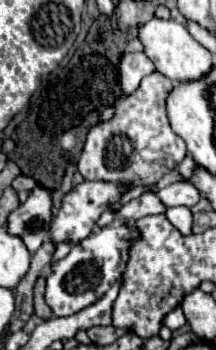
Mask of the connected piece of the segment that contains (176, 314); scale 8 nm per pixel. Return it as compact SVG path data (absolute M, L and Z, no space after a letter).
M177 306L175 310L171 310L171 312L163 318L163 324L165 324L169 330L177 330L177 328L181 328L181 326L185 324L185 316L183 316L181 308Z

